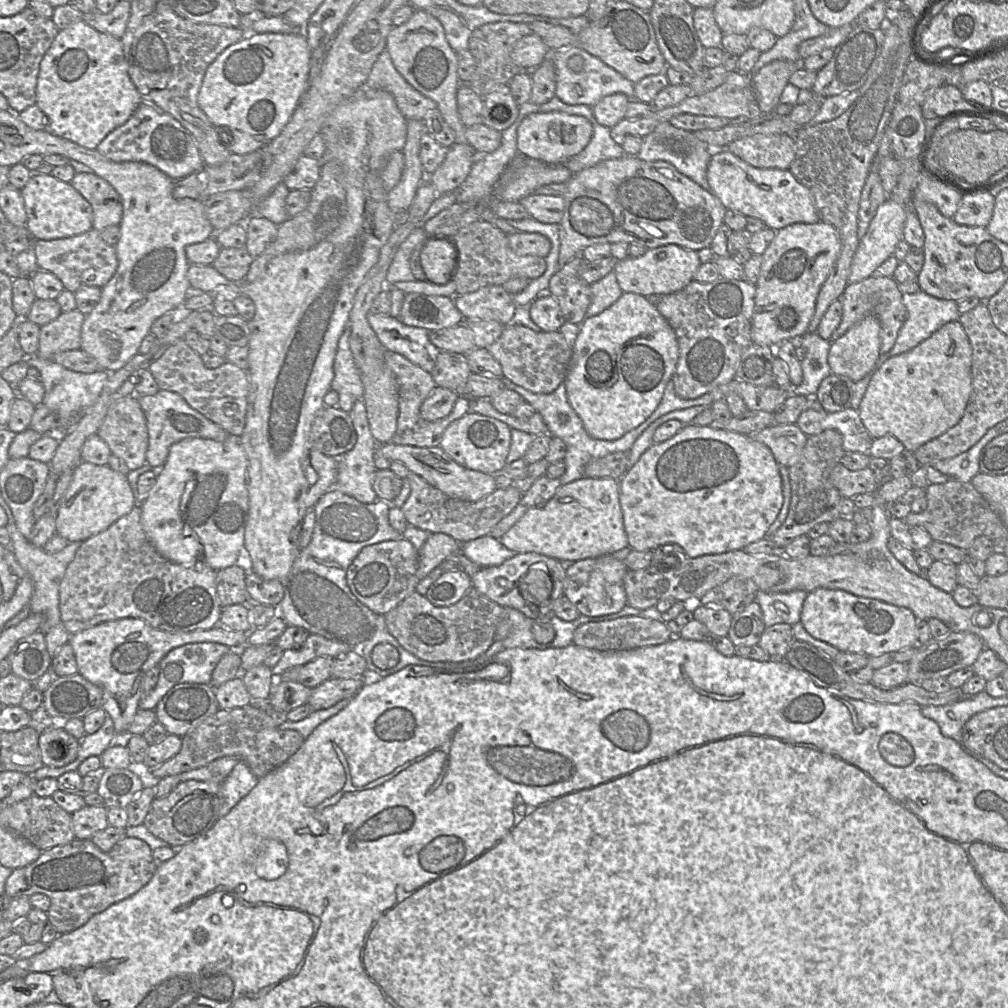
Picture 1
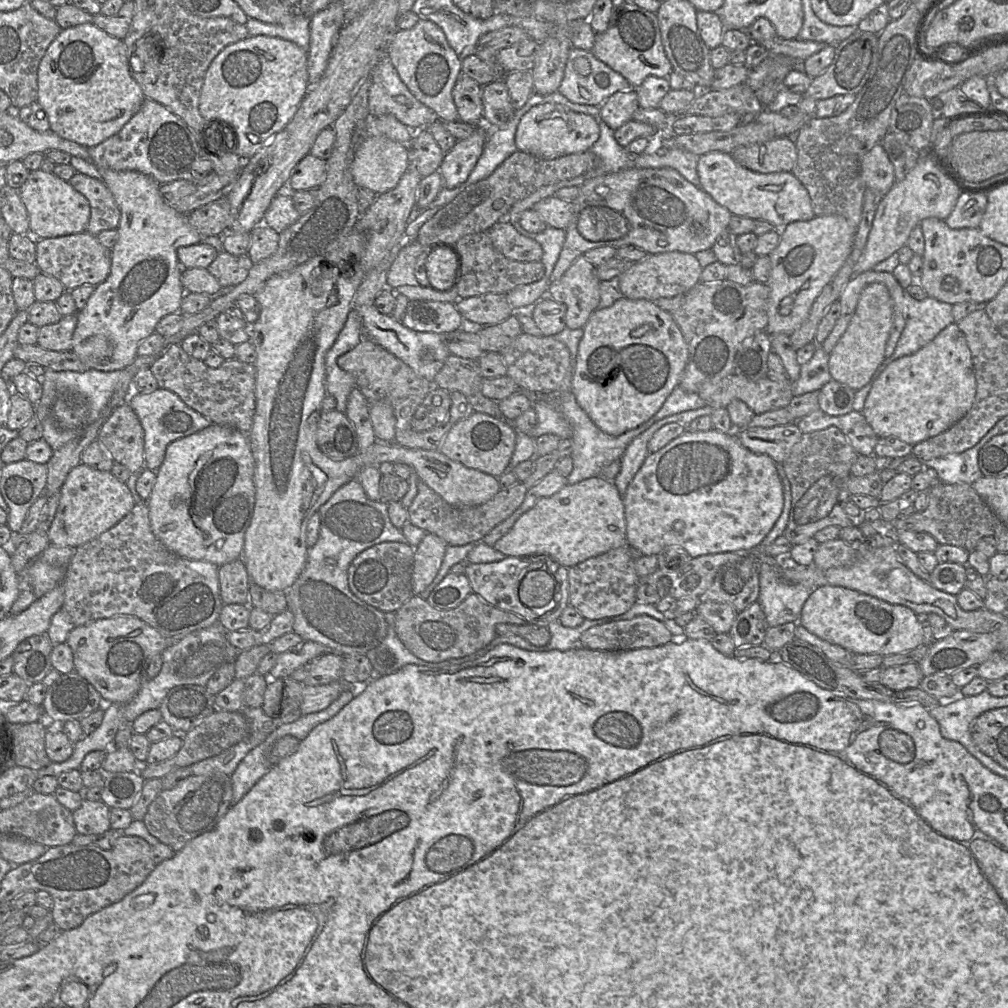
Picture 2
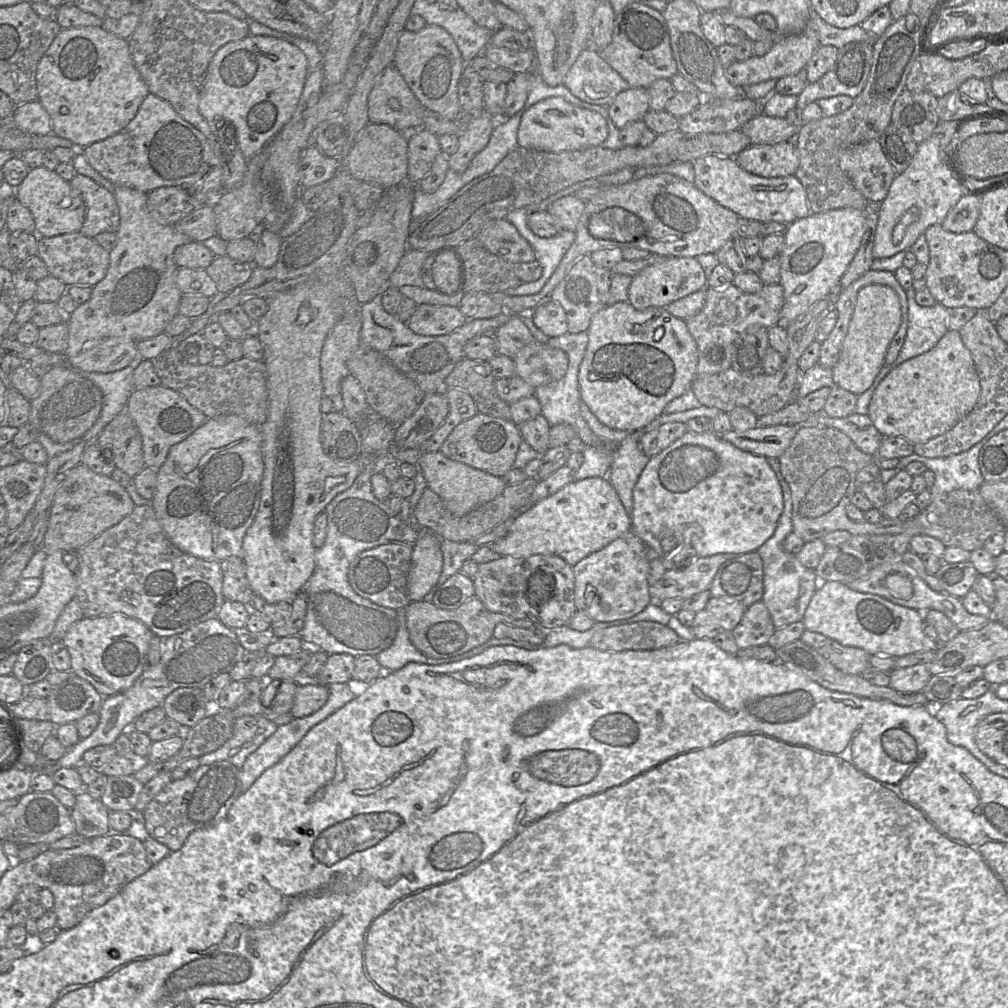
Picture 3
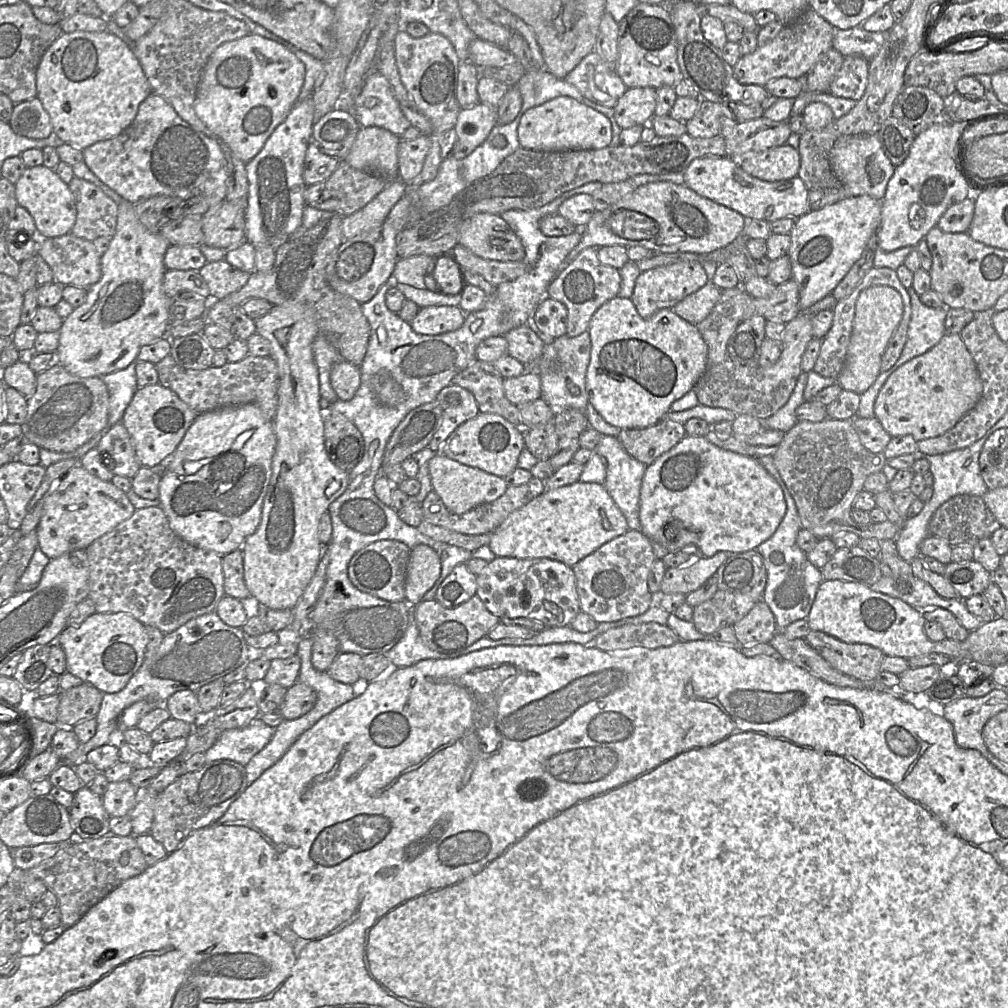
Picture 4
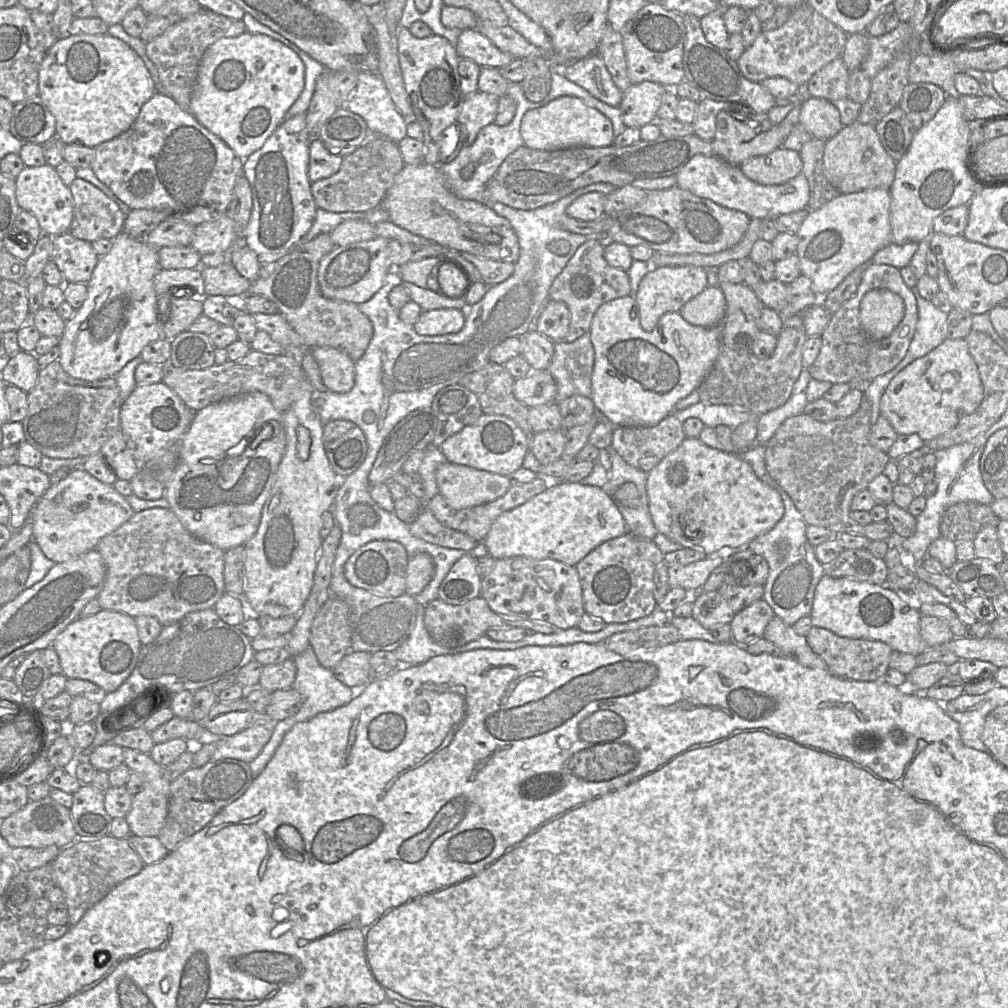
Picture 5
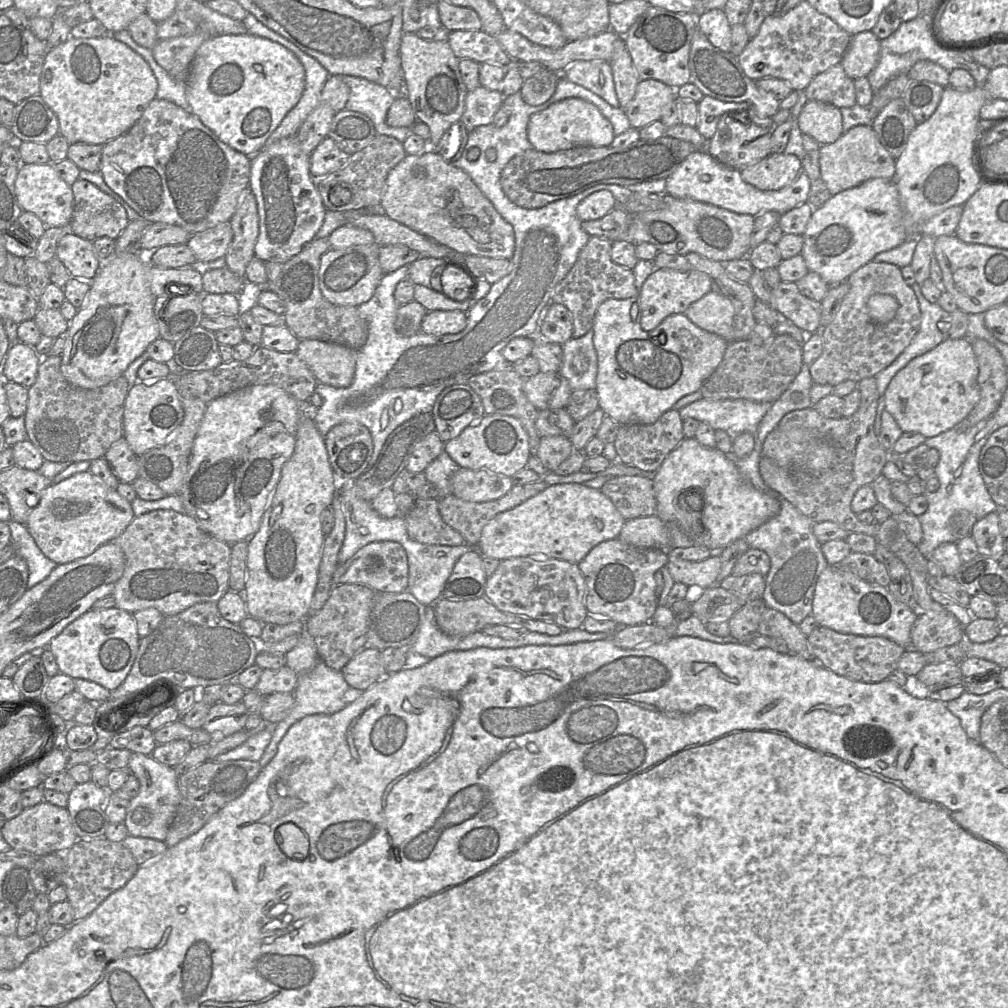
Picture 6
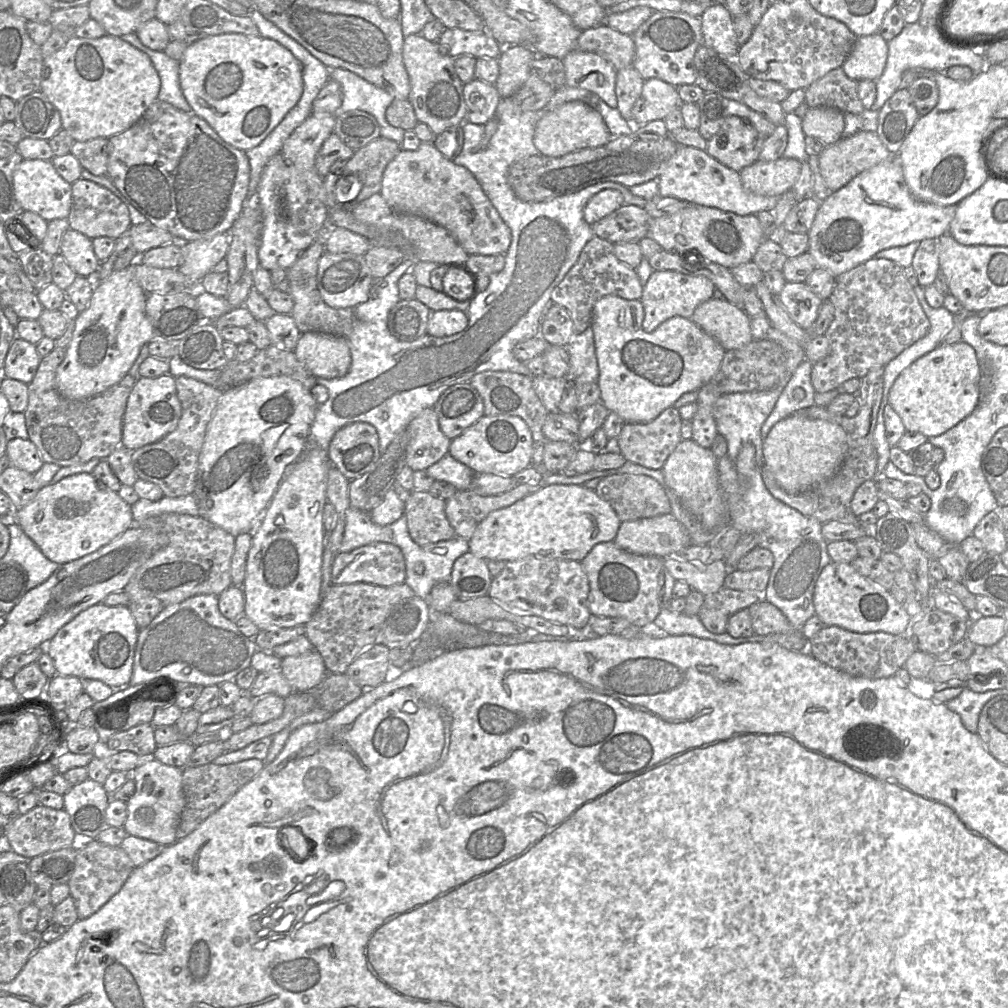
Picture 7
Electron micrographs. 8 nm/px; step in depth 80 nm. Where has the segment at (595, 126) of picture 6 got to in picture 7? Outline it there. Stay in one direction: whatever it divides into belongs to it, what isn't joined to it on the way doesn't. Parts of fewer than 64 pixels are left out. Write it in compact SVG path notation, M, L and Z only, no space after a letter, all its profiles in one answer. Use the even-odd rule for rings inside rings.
M570 101L546 113L536 124L533 143L540 154L560 157L583 148L605 146L611 139L599 112L582 101Z

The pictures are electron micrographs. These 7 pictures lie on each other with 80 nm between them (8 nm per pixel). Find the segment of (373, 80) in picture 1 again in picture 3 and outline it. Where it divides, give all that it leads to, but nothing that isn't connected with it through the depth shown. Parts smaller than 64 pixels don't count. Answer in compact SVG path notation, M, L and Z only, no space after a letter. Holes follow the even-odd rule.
M393 64L380 73L368 96L369 122L373 124L387 124L398 131L409 127L423 128L425 110L427 109L419 102Z

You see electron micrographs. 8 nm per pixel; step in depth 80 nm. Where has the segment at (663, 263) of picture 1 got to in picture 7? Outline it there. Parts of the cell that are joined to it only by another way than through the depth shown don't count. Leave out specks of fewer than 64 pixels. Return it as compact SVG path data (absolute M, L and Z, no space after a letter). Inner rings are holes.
M654 270L643 287L640 299L644 308L643 330L653 332L661 323L674 316L691 318L700 304L714 297L715 289L713 282L705 276Z

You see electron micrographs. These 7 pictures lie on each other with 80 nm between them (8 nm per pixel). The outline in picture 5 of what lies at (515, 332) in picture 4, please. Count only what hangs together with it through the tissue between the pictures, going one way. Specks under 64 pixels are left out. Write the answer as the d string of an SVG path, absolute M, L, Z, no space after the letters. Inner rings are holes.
M535 329L529 330L519 338L521 340L521 356L530 364L532 370L547 370L554 354L554 342Z

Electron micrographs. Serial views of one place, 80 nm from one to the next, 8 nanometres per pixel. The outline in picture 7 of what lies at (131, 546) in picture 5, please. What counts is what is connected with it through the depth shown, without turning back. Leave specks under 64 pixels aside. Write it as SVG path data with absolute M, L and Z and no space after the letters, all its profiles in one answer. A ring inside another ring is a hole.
M165 513L135 522L133 526L150 529L157 533L164 533L168 543L157 550L134 574L124 591L130 601L151 596L158 598L164 605L177 604L184 600L201 594L219 596L226 588L232 585L231 560L235 548L235 537L211 523L201 516L187 514Z

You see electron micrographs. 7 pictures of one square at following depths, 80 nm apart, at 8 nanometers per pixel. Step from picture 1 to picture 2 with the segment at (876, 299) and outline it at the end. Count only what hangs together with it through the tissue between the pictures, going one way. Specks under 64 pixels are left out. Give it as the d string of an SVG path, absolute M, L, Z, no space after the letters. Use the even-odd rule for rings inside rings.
M874 270L855 274L845 286L838 300L840 304L840 316L828 337L821 343L826 353L830 354L832 352L846 331L856 310L861 292L866 286L872 283L884 284L893 299L893 323L885 347L885 357L890 357L893 354L905 327L904 289L891 272L877 272Z

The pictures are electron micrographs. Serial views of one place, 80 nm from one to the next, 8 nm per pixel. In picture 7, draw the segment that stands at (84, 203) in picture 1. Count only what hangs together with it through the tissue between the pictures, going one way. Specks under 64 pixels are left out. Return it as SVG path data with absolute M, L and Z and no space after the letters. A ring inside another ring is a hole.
M24 159L13 173L16 199L23 211L37 213L47 222L68 218L72 204L72 187L55 170L52 161Z

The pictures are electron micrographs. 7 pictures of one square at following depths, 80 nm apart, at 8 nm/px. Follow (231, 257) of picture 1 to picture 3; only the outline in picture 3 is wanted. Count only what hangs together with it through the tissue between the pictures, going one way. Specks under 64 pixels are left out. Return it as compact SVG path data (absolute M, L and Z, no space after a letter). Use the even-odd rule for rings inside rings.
M227 255L215 257L205 269L220 293L229 293L250 278L254 262L238 263Z

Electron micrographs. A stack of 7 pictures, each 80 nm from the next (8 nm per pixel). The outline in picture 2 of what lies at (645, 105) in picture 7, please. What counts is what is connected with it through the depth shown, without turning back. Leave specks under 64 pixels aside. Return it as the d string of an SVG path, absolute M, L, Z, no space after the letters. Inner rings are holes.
M636 89L618 91L599 106L602 120L613 130L633 119L639 107Z

